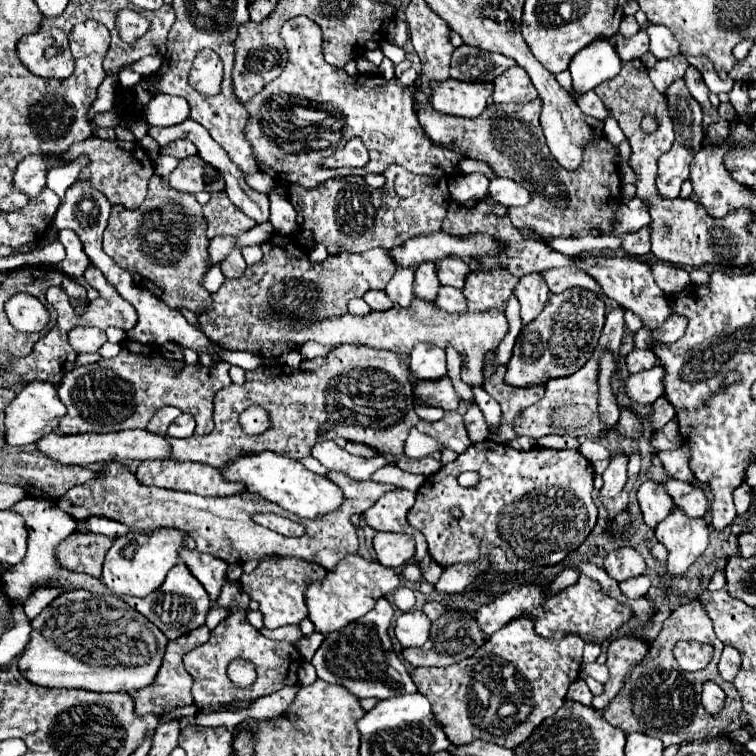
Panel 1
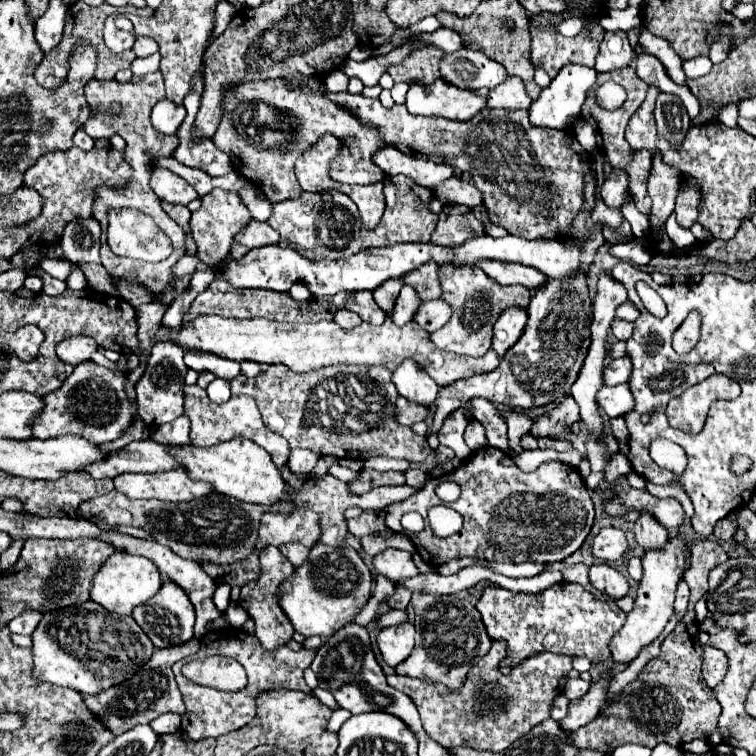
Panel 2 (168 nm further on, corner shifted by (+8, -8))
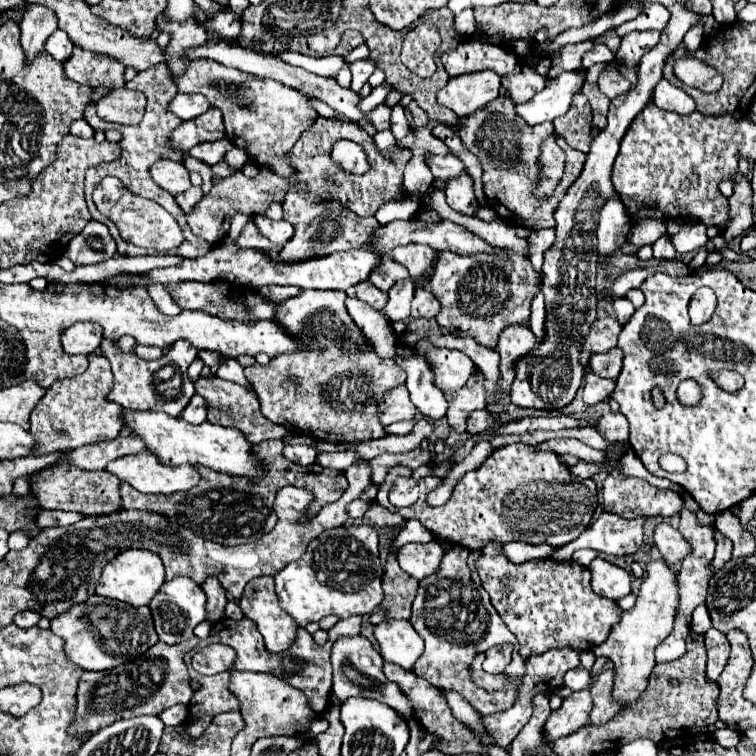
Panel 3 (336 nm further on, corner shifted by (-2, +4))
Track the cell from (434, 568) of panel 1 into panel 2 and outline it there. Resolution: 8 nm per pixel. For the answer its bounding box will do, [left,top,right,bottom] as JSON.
[374,548,418,582]

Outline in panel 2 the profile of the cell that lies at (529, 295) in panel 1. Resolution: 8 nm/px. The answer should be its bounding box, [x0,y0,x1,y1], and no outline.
[492,308,528,358]

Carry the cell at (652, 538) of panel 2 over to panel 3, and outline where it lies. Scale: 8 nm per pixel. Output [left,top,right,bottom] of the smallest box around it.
[654,522,690,566]

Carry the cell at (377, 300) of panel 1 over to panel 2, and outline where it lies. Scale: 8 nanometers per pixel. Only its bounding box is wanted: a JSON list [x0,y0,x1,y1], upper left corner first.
[346,292,386,324]

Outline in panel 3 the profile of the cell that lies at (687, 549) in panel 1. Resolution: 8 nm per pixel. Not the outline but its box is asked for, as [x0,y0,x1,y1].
[594,558,678,708]

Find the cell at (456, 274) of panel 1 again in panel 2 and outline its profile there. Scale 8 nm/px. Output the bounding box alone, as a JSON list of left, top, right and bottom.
[402,264,442,300]

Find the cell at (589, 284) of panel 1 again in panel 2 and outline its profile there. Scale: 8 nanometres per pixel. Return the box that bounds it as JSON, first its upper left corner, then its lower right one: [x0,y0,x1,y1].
[474,260,546,290]

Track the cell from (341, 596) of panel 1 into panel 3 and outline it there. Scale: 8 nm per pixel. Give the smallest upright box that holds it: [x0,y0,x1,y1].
[274,524,382,626]

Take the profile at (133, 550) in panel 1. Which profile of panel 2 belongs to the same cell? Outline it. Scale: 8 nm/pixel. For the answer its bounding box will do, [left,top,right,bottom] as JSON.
[90,552,162,616]

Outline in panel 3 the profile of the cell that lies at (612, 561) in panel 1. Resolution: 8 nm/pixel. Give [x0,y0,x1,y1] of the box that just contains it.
[590,558,632,600]

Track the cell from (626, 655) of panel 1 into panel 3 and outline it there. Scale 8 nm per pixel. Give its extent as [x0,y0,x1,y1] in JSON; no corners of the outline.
[544,692,594,742]

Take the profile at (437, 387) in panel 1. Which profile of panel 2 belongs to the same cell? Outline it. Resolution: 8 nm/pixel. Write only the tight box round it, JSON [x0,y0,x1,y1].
[394,396,428,426]

